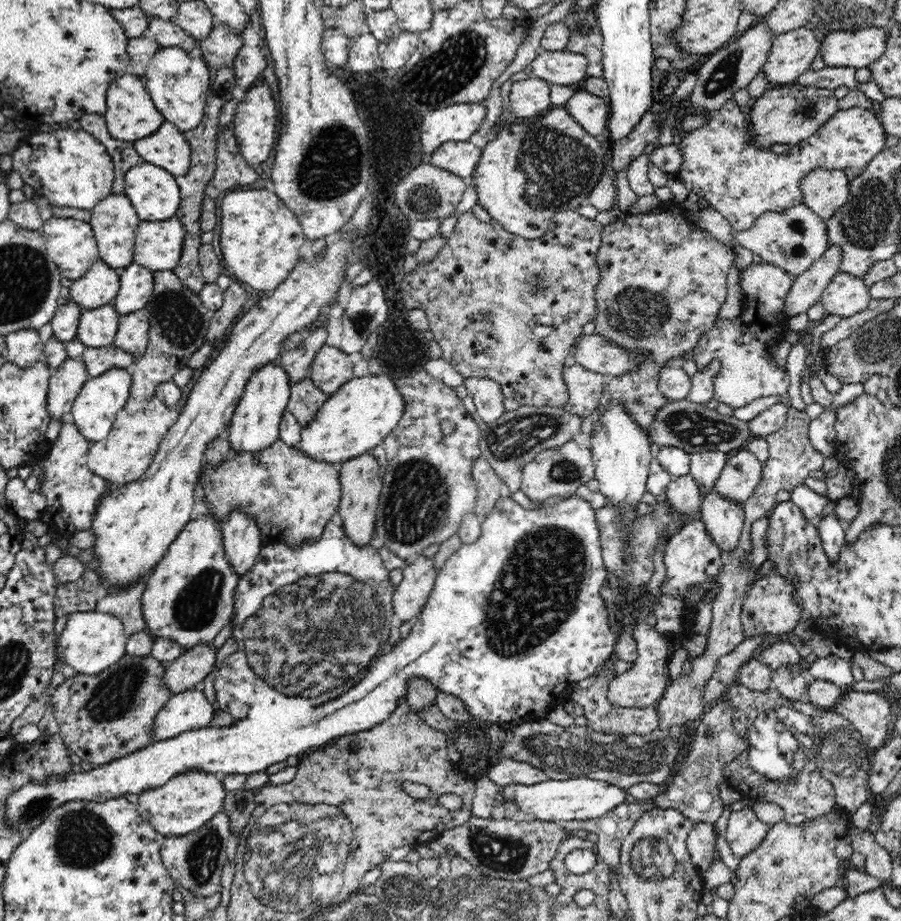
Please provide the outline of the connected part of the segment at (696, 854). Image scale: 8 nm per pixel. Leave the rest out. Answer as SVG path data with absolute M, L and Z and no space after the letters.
M697 823L687 839L687 848L696 869L708 870L717 859L717 831L715 823Z

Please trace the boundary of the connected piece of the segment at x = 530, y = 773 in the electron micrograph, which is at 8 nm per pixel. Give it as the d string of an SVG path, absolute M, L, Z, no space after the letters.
M500 758L486 774L499 787L507 784L530 786L549 779L542 769L536 768L528 762L518 762L513 758Z

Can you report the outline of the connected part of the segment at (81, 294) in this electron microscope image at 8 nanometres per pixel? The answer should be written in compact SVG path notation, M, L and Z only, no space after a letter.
M100 258L92 268L69 287L72 301L80 310L95 309L103 304L113 303L120 288L120 270L116 270Z

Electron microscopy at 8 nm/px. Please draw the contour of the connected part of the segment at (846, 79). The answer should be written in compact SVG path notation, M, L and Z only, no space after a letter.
M828 67L809 72L805 77L797 81L800 85L821 87L824 89L839 90L840 86L846 86L853 91L859 85L856 80L856 69L852 67Z

